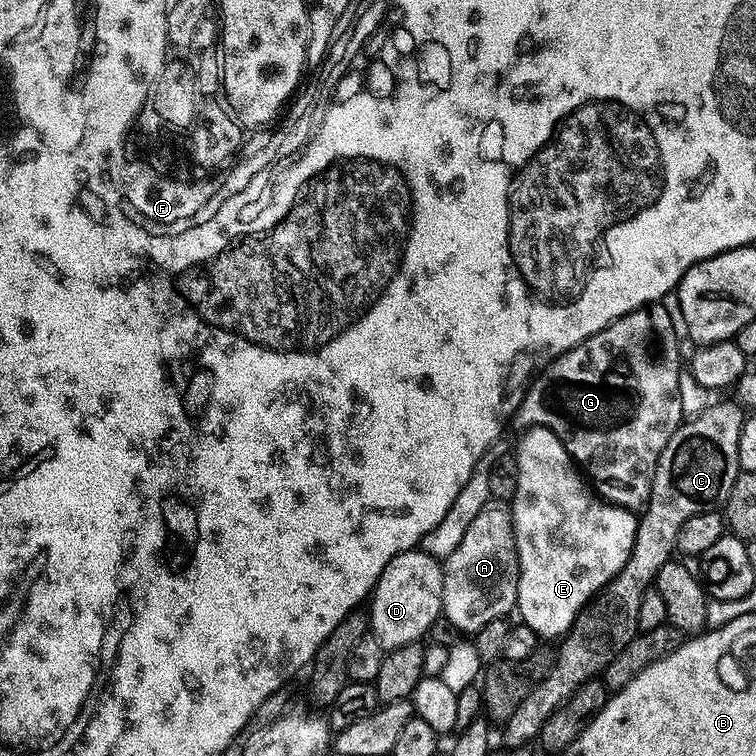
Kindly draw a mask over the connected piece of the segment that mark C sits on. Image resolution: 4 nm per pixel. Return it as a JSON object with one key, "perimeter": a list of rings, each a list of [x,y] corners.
{"perimeter":[[[709,403],[708,408],[698,415],[685,419],[680,428],[666,442],[666,450],[658,458],[658,466],[653,472],[652,489],[649,500],[639,513],[636,521],[636,537],[634,546],[630,550],[630,558],[626,558],[626,566],[618,570],[618,574],[610,583],[596,593],[588,605],[576,615],[570,630],[559,641],[560,649],[555,649],[551,670],[528,691],[526,698],[518,702],[518,710],[510,714],[508,720],[503,721],[504,744],[508,748],[520,748],[537,739],[543,724],[550,720],[553,714],[563,708],[571,698],[572,693],[578,691],[588,680],[597,679],[622,650],[626,650],[628,643],[638,635],[638,606],[642,606],[642,594],[653,587],[658,570],[670,559],[673,559],[678,542],[678,530],[682,530],[686,518],[694,514],[702,514],[719,509],[728,500],[734,482],[742,471],[739,462],[739,436],[746,419],[746,412],[739,403],[716,404]]]}

